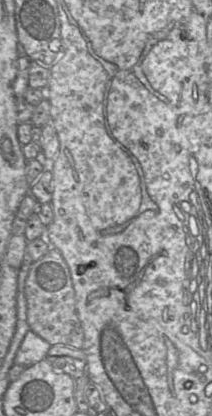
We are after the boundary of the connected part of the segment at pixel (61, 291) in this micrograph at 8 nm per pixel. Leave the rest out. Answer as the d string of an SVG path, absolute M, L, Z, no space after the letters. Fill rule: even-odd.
M50 248L39 260L31 263L25 281L27 322L31 331L51 345L83 349L84 333L79 319L75 290L70 270L61 253Z

